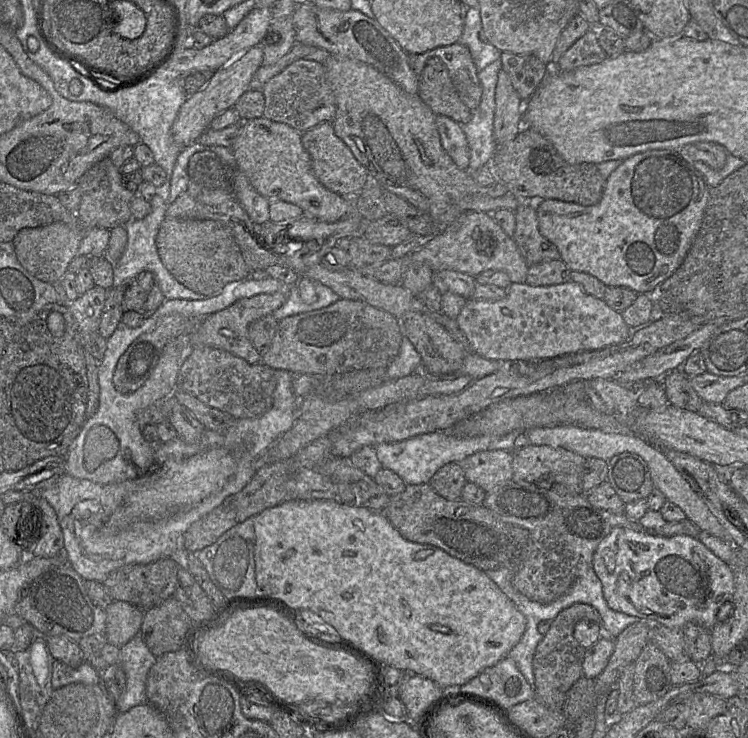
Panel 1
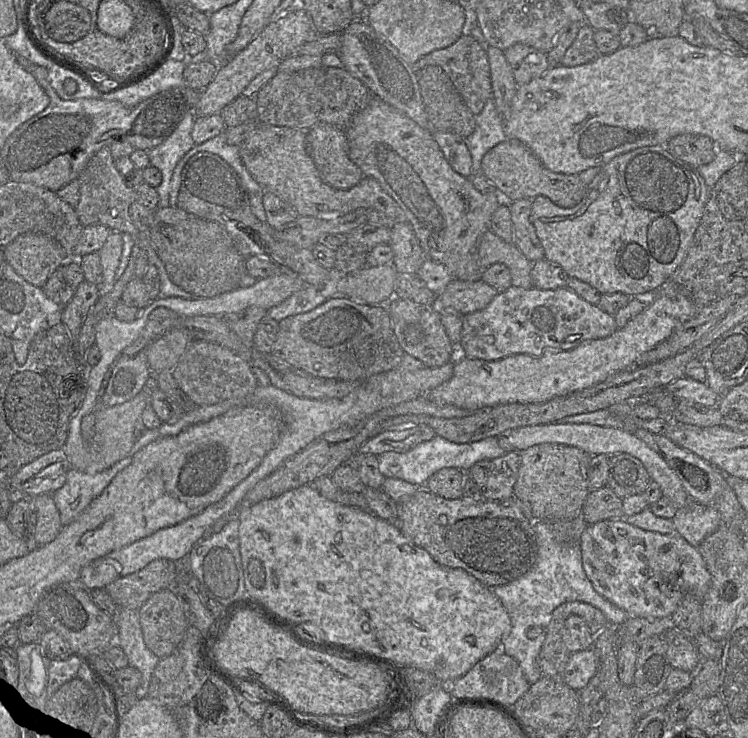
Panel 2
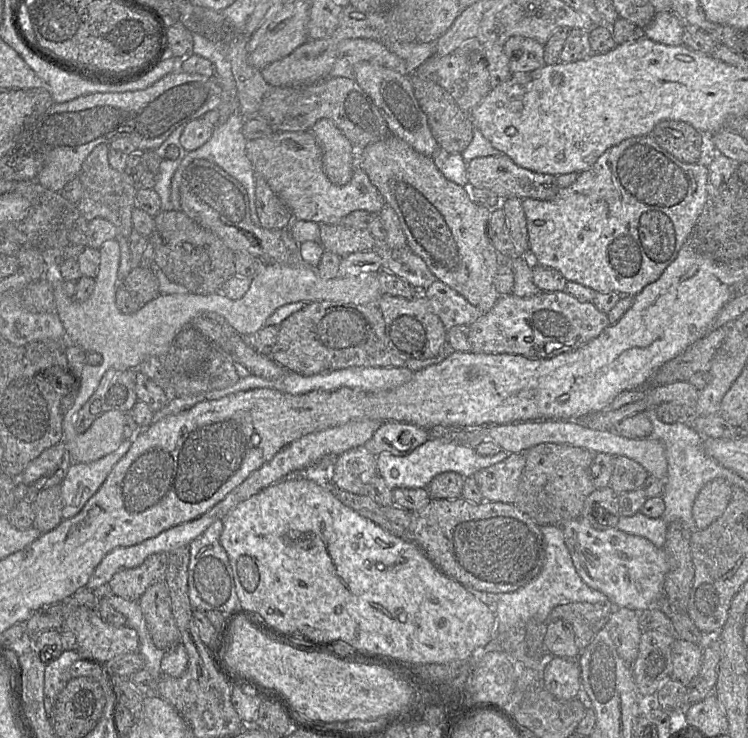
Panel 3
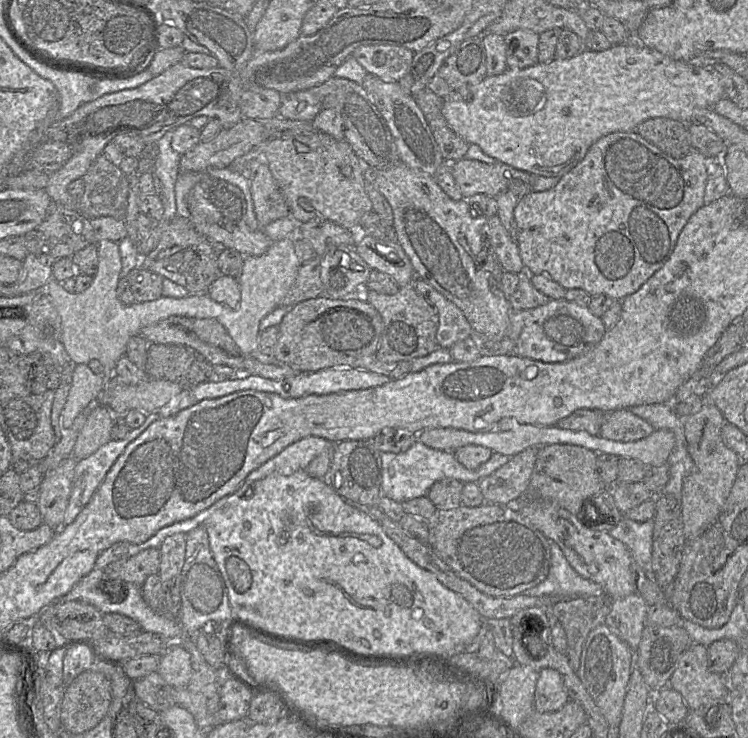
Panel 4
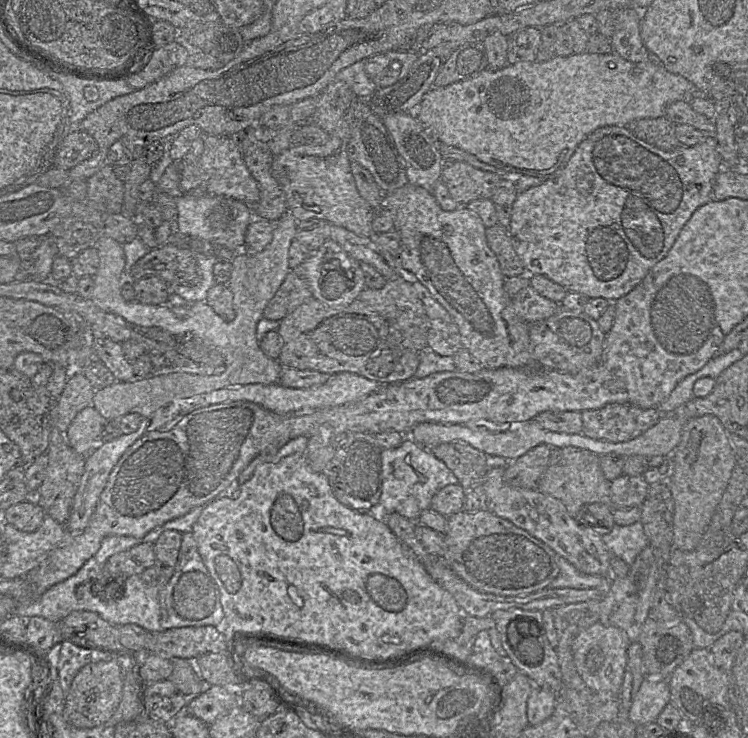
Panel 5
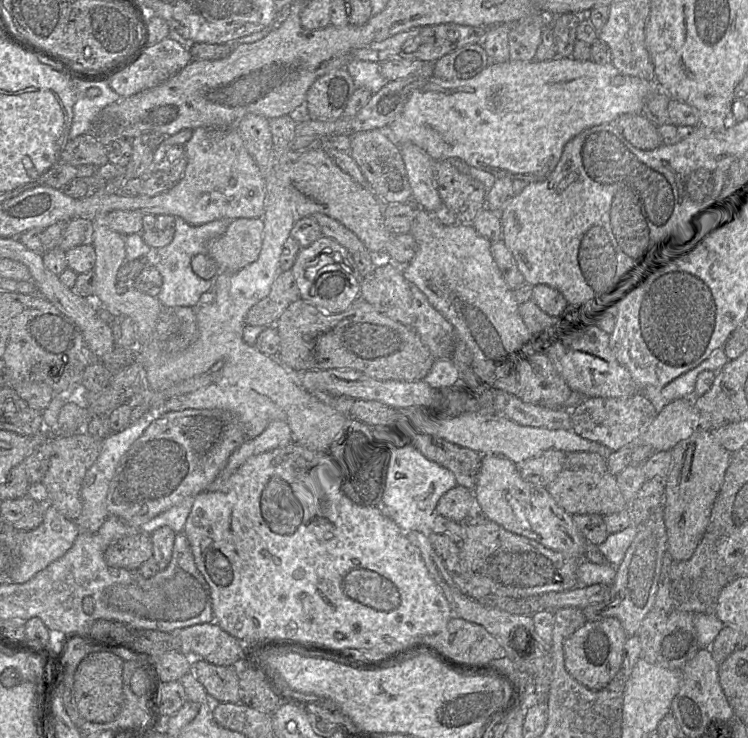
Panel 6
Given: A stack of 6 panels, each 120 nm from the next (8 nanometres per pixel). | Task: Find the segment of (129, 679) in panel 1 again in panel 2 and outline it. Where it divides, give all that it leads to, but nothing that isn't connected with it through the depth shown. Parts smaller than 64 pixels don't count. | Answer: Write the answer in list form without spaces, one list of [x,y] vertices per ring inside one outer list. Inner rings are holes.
[[[117,606],[112,618],[118,628],[114,644],[125,652],[128,666],[138,669],[142,676],[140,686],[133,693],[133,701],[138,701],[147,697],[151,678],[160,658],[144,642],[138,610]]]

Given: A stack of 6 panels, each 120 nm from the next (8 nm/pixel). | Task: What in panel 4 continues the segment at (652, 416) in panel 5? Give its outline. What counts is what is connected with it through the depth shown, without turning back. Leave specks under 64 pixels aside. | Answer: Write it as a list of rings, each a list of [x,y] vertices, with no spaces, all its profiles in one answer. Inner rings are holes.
[[[630,409],[604,413],[599,435],[610,440],[632,442],[649,436],[654,427]]]

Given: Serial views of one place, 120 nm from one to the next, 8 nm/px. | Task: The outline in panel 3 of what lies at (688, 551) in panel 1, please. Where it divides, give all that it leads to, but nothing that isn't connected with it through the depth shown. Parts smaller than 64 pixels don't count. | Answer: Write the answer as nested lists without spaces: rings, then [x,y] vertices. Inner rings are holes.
[[[582,516],[565,522],[561,528],[576,571],[588,586],[606,595],[614,607],[629,608],[639,613],[656,607],[664,595],[668,572],[663,548],[617,528],[597,530]]]

